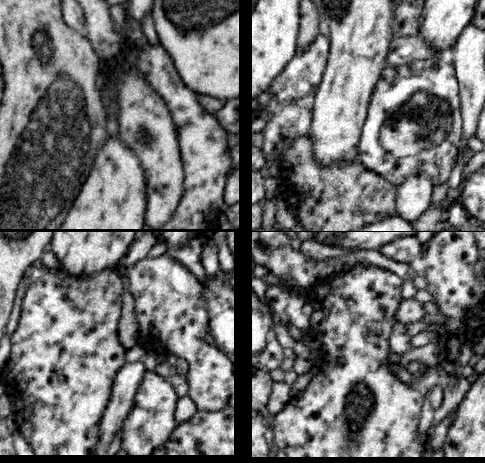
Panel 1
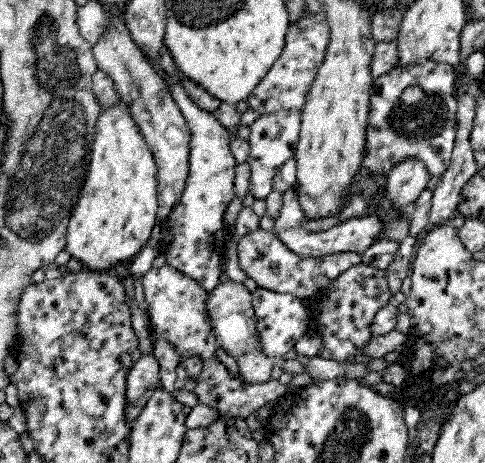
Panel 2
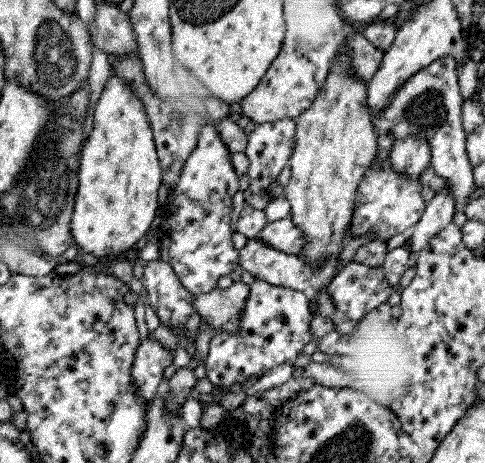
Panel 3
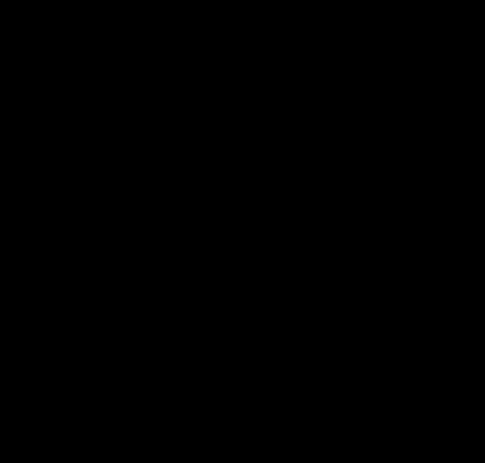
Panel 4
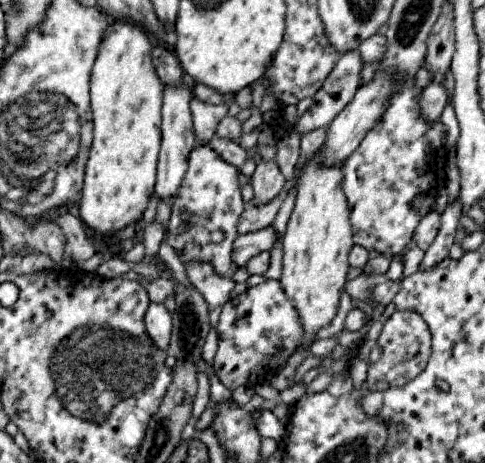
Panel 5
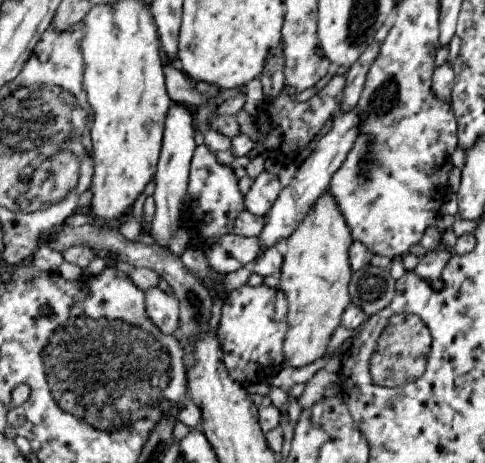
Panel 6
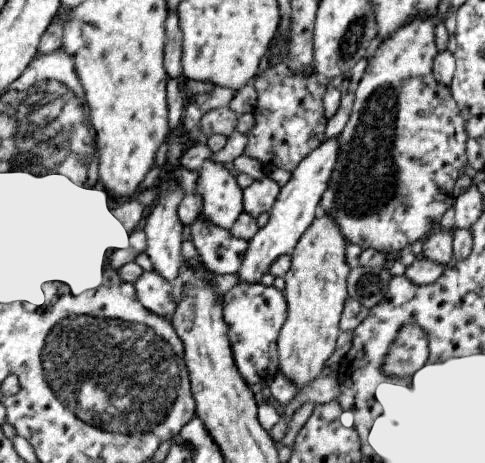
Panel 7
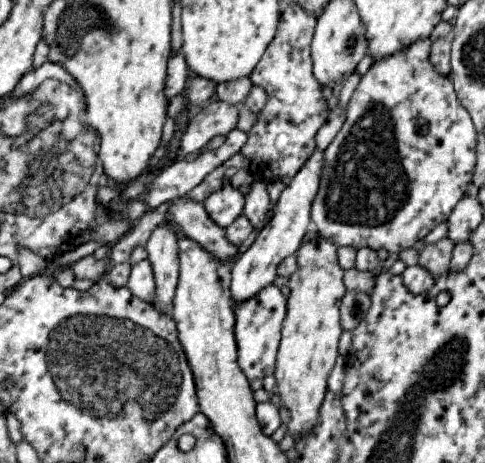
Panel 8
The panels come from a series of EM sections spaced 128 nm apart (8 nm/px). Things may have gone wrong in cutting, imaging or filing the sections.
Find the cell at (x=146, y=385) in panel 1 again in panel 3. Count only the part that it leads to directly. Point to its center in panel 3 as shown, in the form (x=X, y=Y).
(x=158, y=449)

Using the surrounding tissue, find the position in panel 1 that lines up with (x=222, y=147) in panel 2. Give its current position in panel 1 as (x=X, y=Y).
(x=218, y=144)

